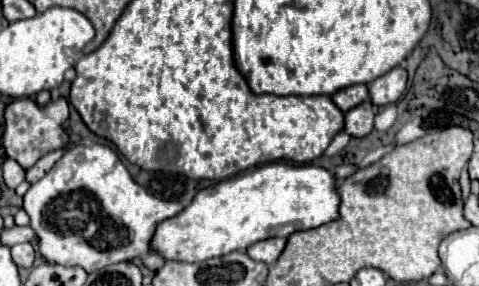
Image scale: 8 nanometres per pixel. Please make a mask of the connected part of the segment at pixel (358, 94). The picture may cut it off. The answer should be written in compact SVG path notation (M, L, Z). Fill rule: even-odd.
M355 84L355 86L349 86L349 88L343 88L339 90L337 94L331 96L331 100L343 110L343 112L349 112L351 108L359 106L361 102L365 102L369 98L369 90L365 84Z

